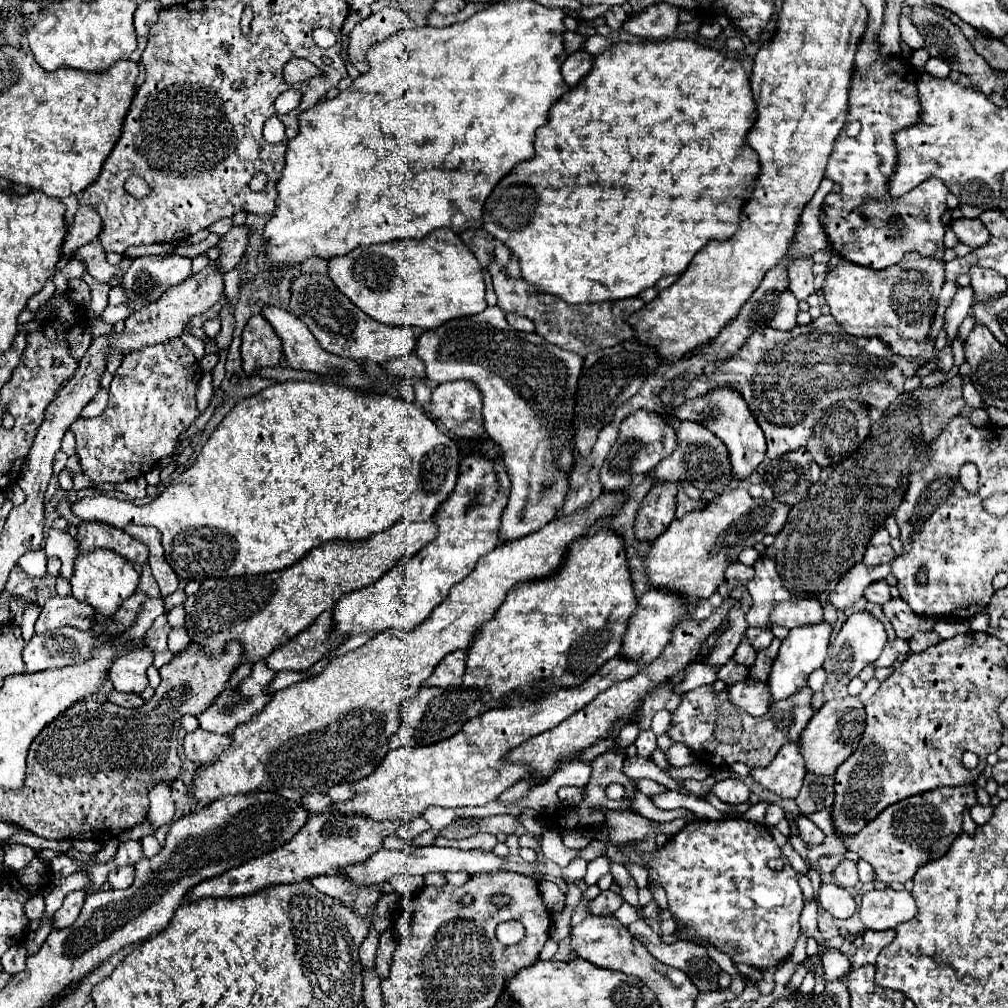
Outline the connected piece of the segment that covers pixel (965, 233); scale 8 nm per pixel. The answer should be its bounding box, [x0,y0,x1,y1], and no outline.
[952,219,990,249]

